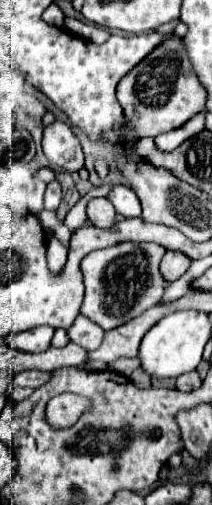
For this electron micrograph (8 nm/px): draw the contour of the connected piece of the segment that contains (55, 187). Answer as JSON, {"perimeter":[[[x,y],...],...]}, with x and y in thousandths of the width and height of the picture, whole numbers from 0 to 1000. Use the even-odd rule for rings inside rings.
{"perimeter":[[[250,354],[231,366],[222,366],[222,378],[212,378],[212,414],[241,414],[259,418],[269,406],[288,398],[288,366],[269,354]]]}

